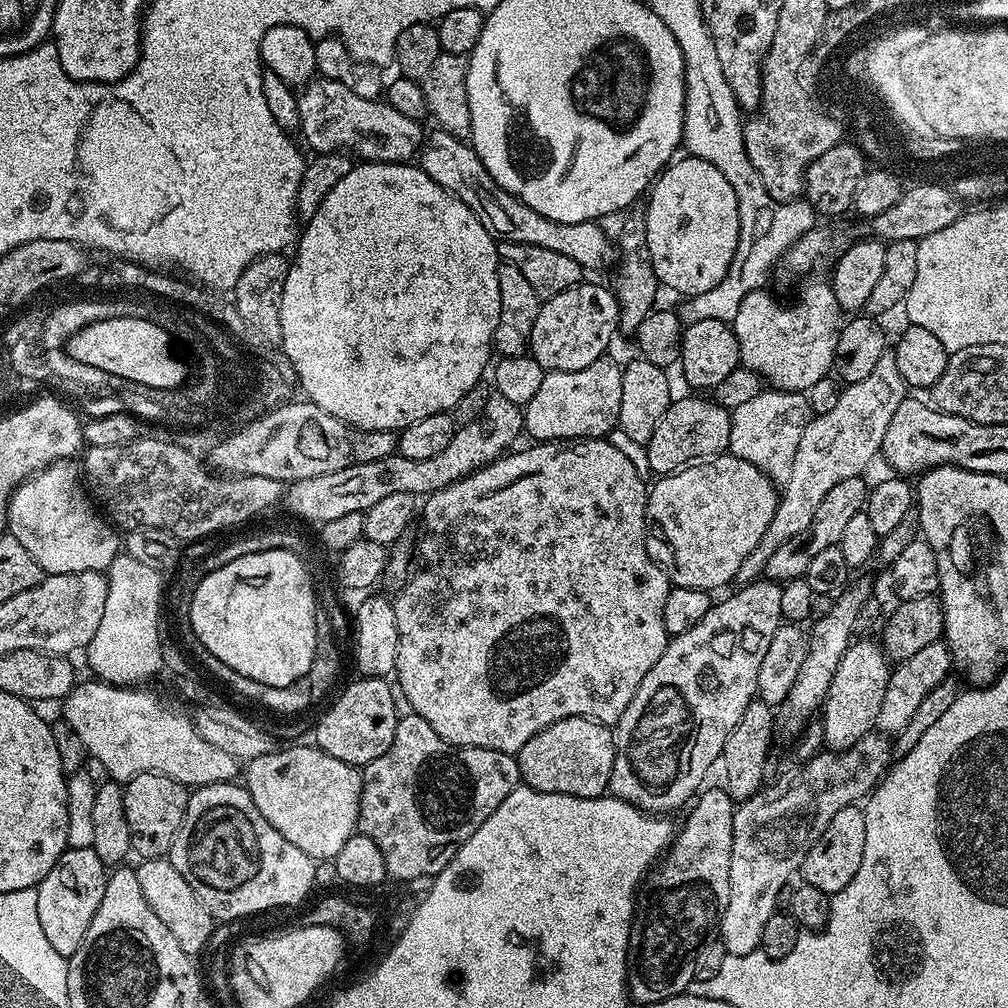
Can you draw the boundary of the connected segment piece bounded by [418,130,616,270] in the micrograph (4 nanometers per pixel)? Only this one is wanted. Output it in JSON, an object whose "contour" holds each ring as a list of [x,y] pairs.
{"contour":[[[436,130],[433,133],[419,149],[418,167],[430,178],[434,178],[434,182],[438,182],[442,190],[454,194],[458,202],[470,206],[470,210],[474,210],[474,218],[478,218],[478,222],[482,222],[482,226],[486,226],[486,230],[491,232],[493,237],[501,241],[546,246],[565,258],[574,258],[574,262],[578,262],[582,270],[604,268],[615,261],[613,237],[609,236],[597,221],[554,222],[538,214],[538,210],[530,210],[530,206],[514,198],[514,194],[502,190],[502,186],[498,186],[498,182],[490,178],[486,166],[482,166],[478,154],[468,140],[460,140],[449,132]]]}

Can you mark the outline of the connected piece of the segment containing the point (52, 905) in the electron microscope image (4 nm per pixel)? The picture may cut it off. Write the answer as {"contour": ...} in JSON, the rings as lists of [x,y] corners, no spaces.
{"contour":[[[67,847],[58,862],[54,862],[50,874],[46,874],[46,878],[42,878],[42,882],[36,885],[38,922],[42,922],[46,939],[50,941],[50,946],[54,946],[54,950],[58,950],[58,954],[67,958],[78,950],[78,946],[86,938],[86,930],[90,930],[90,922],[94,922],[94,914],[98,914],[102,894],[106,894],[107,881],[106,865],[92,847]]]}

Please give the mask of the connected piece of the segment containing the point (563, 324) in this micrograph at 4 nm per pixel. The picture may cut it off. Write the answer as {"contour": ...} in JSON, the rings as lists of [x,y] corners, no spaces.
{"contour":[[[581,282],[562,290],[562,294],[554,294],[543,301],[538,310],[538,318],[534,318],[534,330],[530,341],[530,355],[549,372],[565,372],[566,370],[582,370],[590,366],[590,362],[601,359],[604,352],[612,344],[612,335],[617,335],[620,326],[620,307],[616,301],[616,293],[611,287],[600,284]]]}

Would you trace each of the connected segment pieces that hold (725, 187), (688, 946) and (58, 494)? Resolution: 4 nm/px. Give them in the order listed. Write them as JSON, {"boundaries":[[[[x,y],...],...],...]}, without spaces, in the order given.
{"boundaries":[[[[691,154],[685,155],[685,157],[685,160],[673,159],[668,167],[656,177],[650,189],[650,195],[647,197],[649,200],[648,208],[646,207],[644,212],[644,225],[646,226],[646,246],[657,281],[663,287],[665,284],[666,287],[681,292],[681,297],[691,298],[698,294],[706,294],[706,290],[714,290],[714,286],[718,286],[718,282],[722,282],[722,278],[726,278],[726,270],[730,270],[730,262],[734,258],[734,250],[738,246],[740,223],[738,222],[738,202],[734,198],[734,190],[730,186],[730,182],[726,182],[726,178],[722,178],[720,171],[714,166],[710,166],[710,162],[699,160],[697,156]]],[[[705,787],[703,791],[695,797],[694,803],[691,805],[692,813],[684,820],[684,829],[675,833],[672,847],[664,853],[662,859],[653,867],[652,871],[648,873],[646,879],[642,884],[642,891],[639,893],[632,918],[632,929],[628,935],[628,994],[633,1001],[636,1000],[644,1006],[650,1006],[654,1002],[662,1002],[666,998],[674,998],[675,996],[682,996],[687,993],[688,987],[692,980],[697,979],[698,972],[696,972],[696,959],[700,956],[700,947],[704,944],[704,939],[708,935],[717,931],[720,916],[726,910],[726,906],[730,902],[730,854],[732,853],[732,827],[734,826],[734,818],[732,817],[734,811],[734,801],[723,787],[708,788]]],[[[71,459],[55,460],[50,467],[18,485],[8,503],[6,528],[30,550],[34,562],[38,562],[45,573],[104,572],[116,561],[122,540],[116,537],[117,529],[94,507],[81,481],[76,481],[78,472],[72,469],[72,463]]]]}

